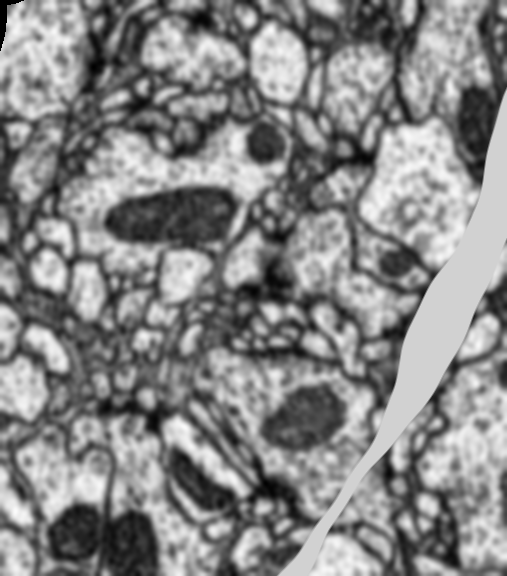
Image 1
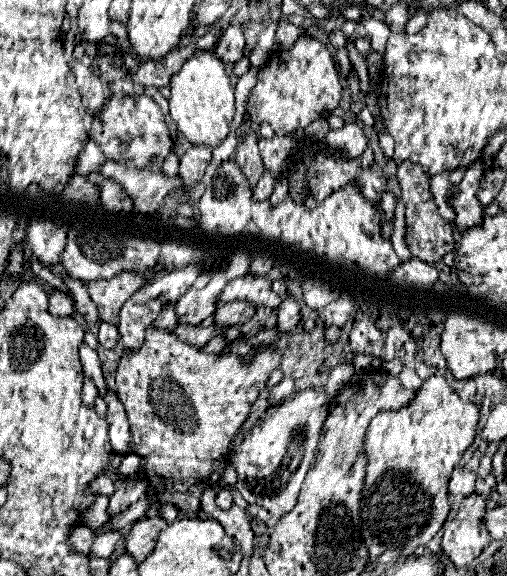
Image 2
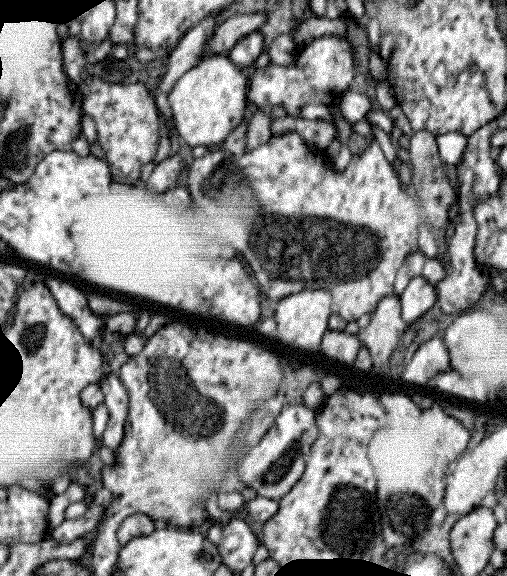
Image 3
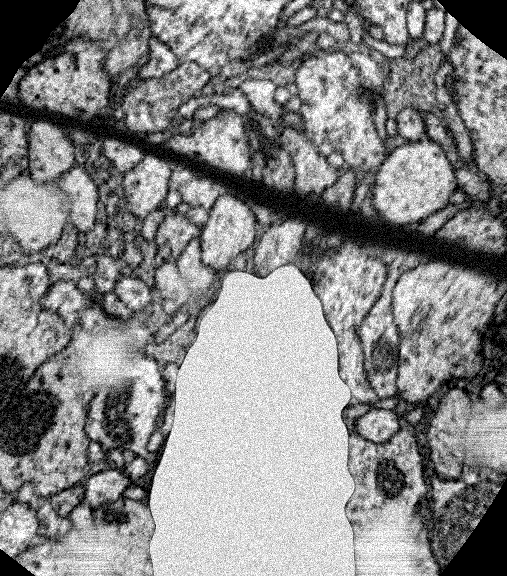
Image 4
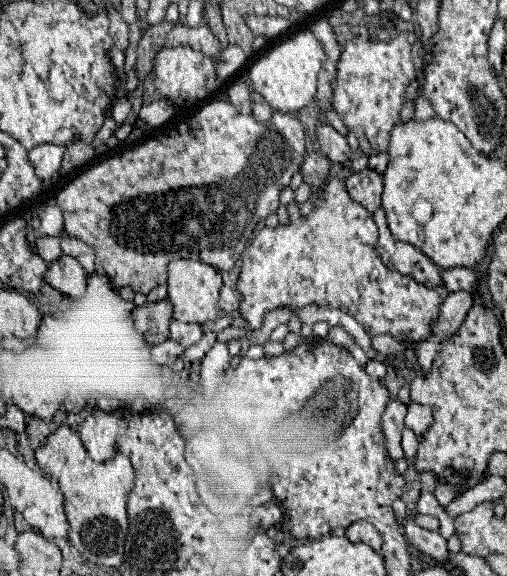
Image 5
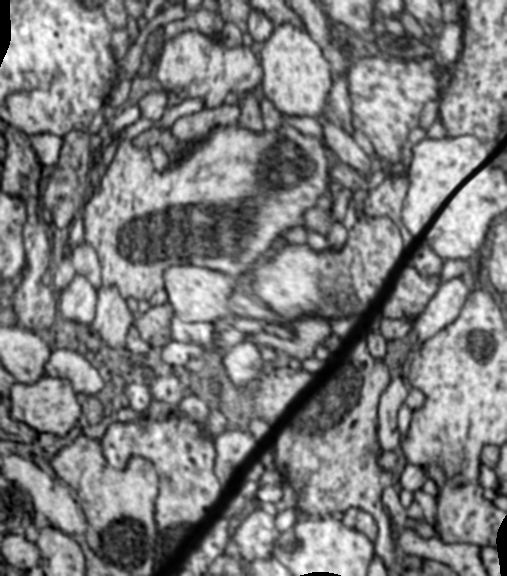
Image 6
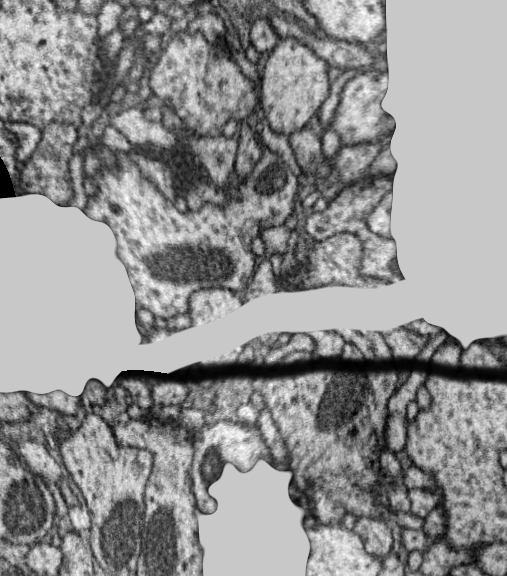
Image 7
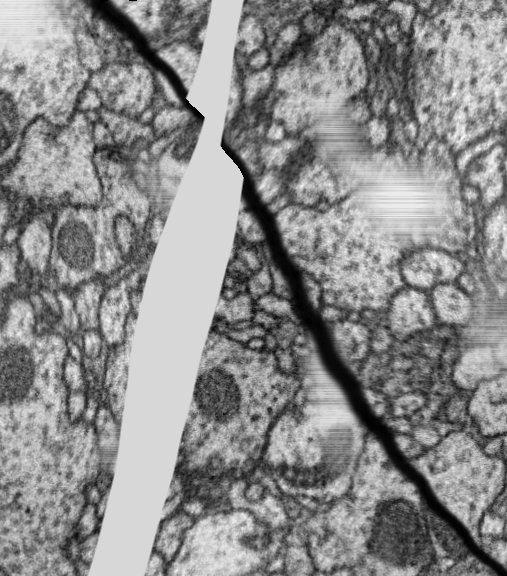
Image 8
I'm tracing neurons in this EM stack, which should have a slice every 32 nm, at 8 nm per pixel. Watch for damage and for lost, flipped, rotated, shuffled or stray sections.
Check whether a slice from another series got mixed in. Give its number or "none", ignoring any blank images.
none

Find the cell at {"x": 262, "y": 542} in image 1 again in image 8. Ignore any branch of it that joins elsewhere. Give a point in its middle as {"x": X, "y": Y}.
{"x": 269, "y": 511}

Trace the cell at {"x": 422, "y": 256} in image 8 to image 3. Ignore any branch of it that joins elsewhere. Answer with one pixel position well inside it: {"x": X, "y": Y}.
{"x": 412, "y": 268}

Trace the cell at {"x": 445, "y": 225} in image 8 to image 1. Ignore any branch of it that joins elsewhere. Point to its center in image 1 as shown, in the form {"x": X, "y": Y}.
{"x": 31, "y": 177}

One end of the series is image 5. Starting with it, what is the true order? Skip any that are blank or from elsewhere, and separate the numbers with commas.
5, 3, 6, 1, 4, 7, 2, 8

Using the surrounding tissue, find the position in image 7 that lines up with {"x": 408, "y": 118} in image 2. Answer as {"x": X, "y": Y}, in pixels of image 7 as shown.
{"x": 68, "y": 87}

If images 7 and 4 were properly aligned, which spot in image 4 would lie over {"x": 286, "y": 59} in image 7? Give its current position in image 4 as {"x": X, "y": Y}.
{"x": 425, "y": 159}

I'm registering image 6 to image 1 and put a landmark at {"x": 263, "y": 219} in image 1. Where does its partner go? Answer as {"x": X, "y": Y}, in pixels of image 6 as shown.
{"x": 306, "y": 241}

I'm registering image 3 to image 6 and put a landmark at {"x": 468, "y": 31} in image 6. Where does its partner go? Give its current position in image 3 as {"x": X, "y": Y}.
{"x": 57, "y": 48}

